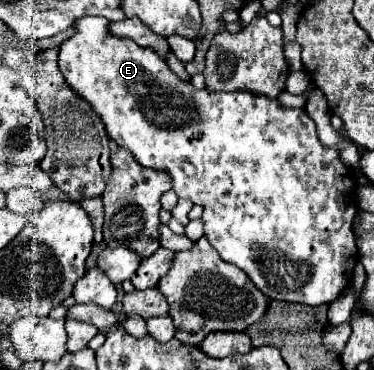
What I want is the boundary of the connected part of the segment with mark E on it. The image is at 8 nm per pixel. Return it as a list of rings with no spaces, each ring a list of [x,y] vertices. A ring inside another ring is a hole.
[[[84,16],[74,24],[76,32],[62,42],[60,46],[60,70],[66,78],[66,82],[84,98],[92,104],[94,112],[104,120],[106,132],[110,138],[116,140],[118,146],[126,146],[136,160],[142,166],[154,168],[154,170],[166,170],[172,178],[174,192],[178,196],[188,196],[194,204],[204,206],[204,234],[208,242],[218,250],[220,258],[228,264],[238,266],[248,274],[248,278],[262,290],[266,296],[274,300],[286,300],[286,302],[300,302],[308,306],[322,306],[322,304],[332,304],[342,292],[350,286],[352,280],[352,270],[354,264],[358,262],[358,248],[354,242],[354,232],[352,232],[352,218],[356,214],[356,200],[354,200],[354,190],[356,190],[356,176],[352,168],[340,162],[338,150],[336,148],[326,148],[316,134],[316,124],[314,120],[302,110],[302,108],[282,108],[274,98],[268,96],[256,96],[252,92],[212,92],[208,88],[204,90],[194,90],[192,84],[186,84],[178,80],[168,64],[164,64],[162,58],[156,56],[152,48],[142,48],[134,44],[132,40],[126,40],[122,36],[114,36],[110,28],[110,20],[100,18],[100,16]]]

